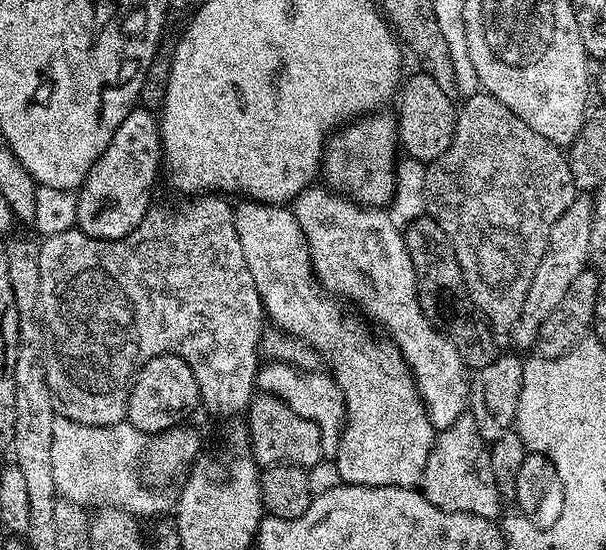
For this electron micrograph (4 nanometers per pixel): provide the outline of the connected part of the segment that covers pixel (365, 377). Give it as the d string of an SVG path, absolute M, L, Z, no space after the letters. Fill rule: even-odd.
M256 201L241 202L245 203L238 202L233 209L235 229L239 233L243 257L246 258L248 278L253 278L253 287L257 290L254 291L256 298L260 299L268 322L286 331L288 335L294 335L304 343L311 344L320 353L328 374L332 375L343 393L345 428L341 430L341 440L335 456L340 482L354 483L360 487L416 488L423 477L423 469L433 447L435 428L427 417L425 403L421 397L415 397L417 385L409 383L410 377L405 373L407 369L403 369L401 365L403 361L395 359L391 361L395 365L387 365L387 361L379 361L379 349L375 347L373 339L367 339L363 343L363 325L366 320L332 291L327 291L317 280L303 229L299 229L299 221L288 206Z

